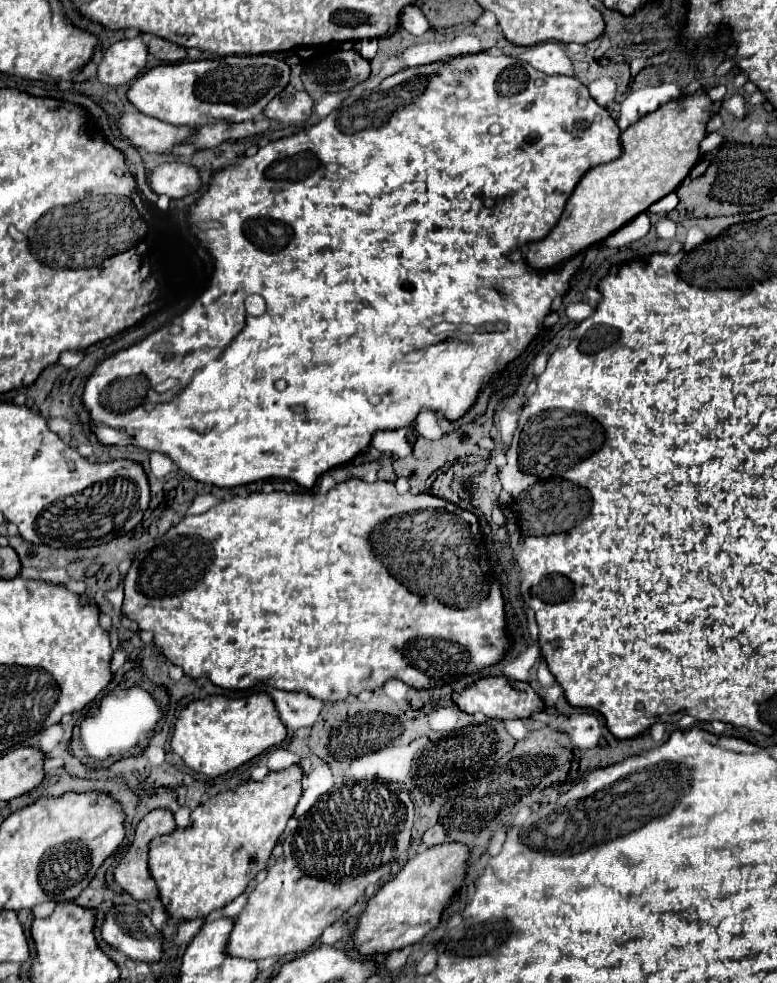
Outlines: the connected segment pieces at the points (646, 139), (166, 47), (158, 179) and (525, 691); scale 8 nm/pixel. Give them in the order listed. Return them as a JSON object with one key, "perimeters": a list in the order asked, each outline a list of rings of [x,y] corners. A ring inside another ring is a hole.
{"perimeters":[[[[703,90],[701,94],[679,96],[629,126],[621,134],[621,158],[591,168],[569,198],[553,234],[541,242],[529,244],[529,266],[549,268],[567,260],[591,244],[605,240],[637,214],[645,212],[653,202],[675,192],[699,160],[699,144],[707,136],[707,122],[713,116],[711,108],[713,100]]],[[[159,36],[151,38],[147,48],[155,58],[165,60],[165,62],[179,62],[179,60],[185,60],[185,56],[187,56],[187,50],[183,46],[177,46],[177,44],[173,44],[165,38],[159,38]]],[[[181,162],[161,164],[153,168],[153,172],[149,174],[149,182],[157,194],[165,194],[169,198],[183,198],[195,194],[201,188],[199,170],[191,164]]],[[[505,676],[483,678],[479,682],[475,682],[473,686],[465,688],[461,692],[455,692],[453,700],[467,714],[481,712],[487,718],[495,718],[495,720],[523,720],[523,718],[531,718],[533,714],[545,710],[545,704],[543,704],[541,696],[531,688],[531,684],[513,682],[513,680],[505,678]]]]}

